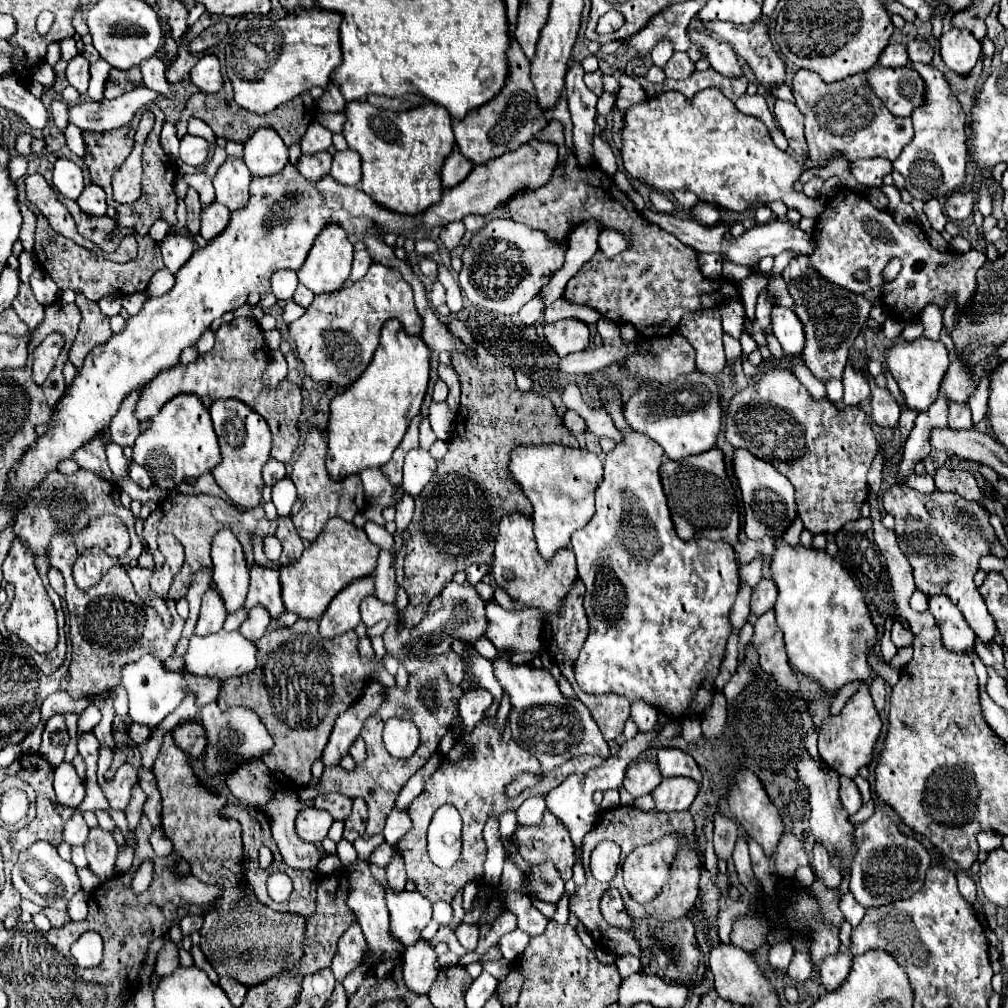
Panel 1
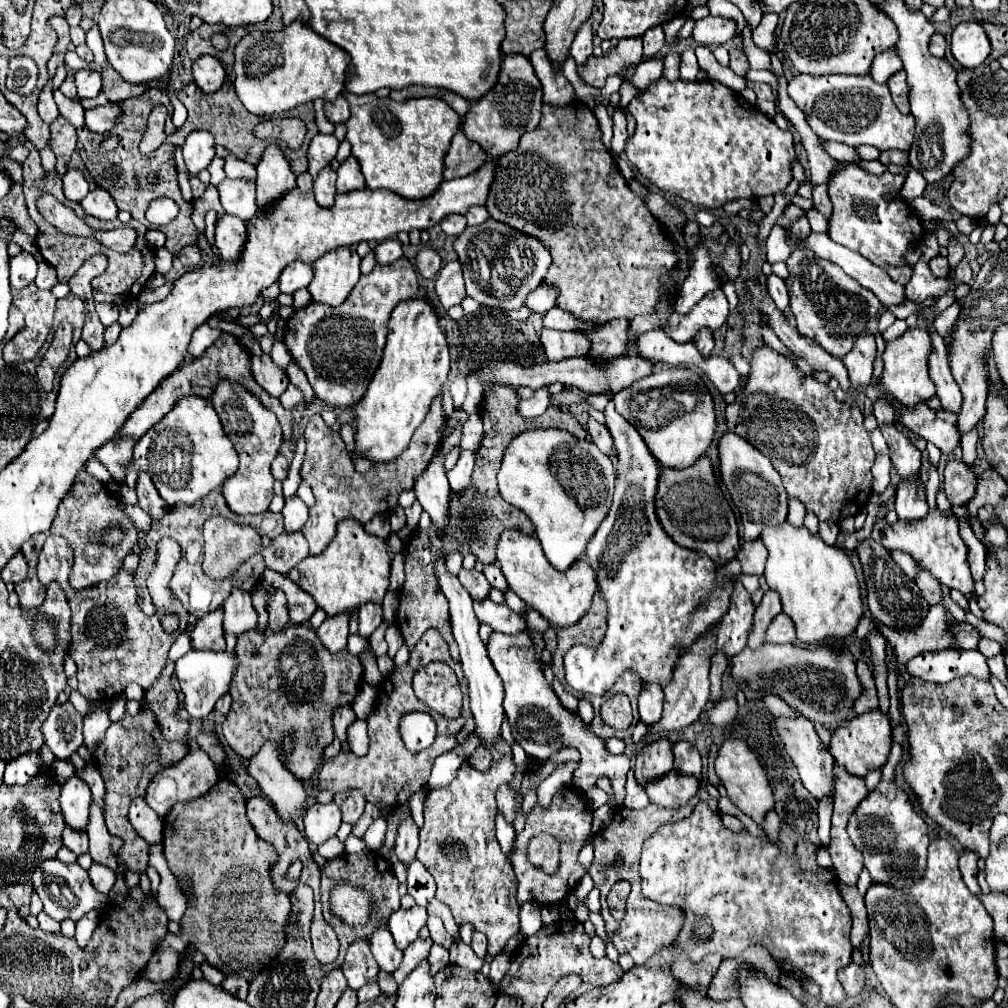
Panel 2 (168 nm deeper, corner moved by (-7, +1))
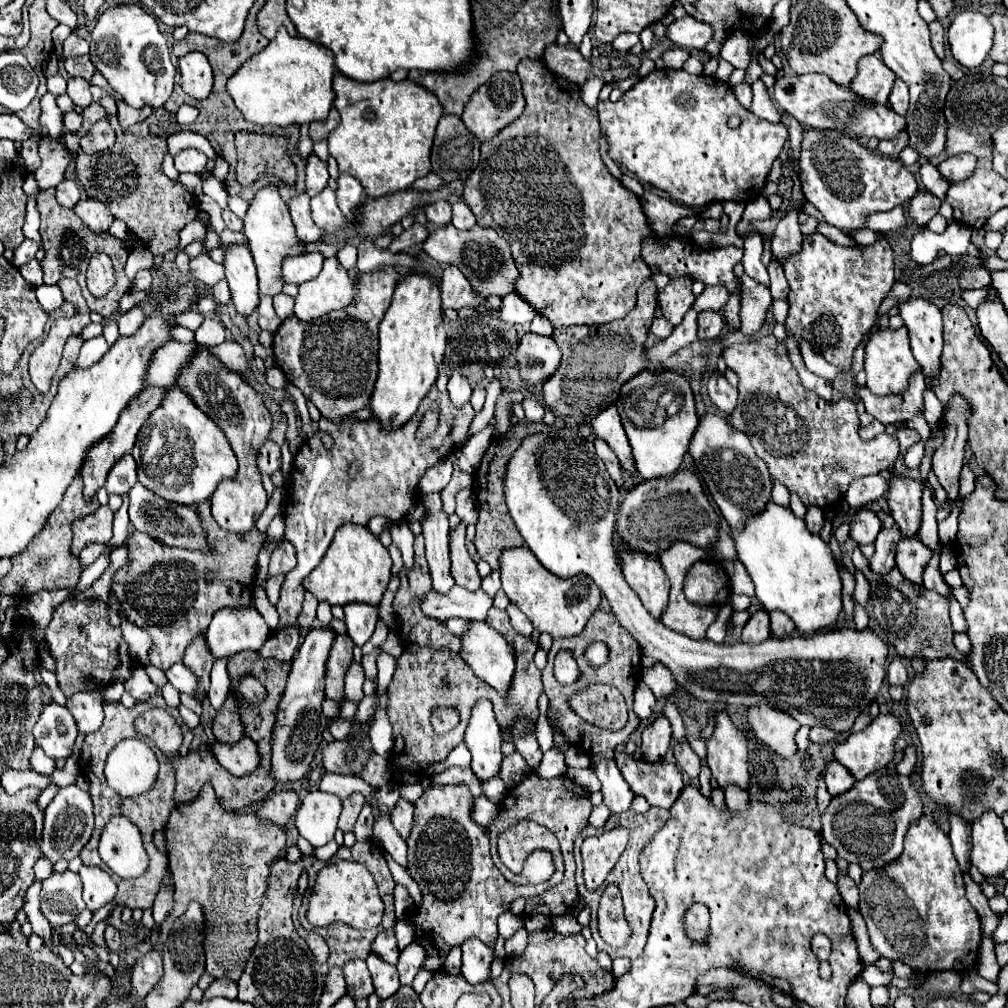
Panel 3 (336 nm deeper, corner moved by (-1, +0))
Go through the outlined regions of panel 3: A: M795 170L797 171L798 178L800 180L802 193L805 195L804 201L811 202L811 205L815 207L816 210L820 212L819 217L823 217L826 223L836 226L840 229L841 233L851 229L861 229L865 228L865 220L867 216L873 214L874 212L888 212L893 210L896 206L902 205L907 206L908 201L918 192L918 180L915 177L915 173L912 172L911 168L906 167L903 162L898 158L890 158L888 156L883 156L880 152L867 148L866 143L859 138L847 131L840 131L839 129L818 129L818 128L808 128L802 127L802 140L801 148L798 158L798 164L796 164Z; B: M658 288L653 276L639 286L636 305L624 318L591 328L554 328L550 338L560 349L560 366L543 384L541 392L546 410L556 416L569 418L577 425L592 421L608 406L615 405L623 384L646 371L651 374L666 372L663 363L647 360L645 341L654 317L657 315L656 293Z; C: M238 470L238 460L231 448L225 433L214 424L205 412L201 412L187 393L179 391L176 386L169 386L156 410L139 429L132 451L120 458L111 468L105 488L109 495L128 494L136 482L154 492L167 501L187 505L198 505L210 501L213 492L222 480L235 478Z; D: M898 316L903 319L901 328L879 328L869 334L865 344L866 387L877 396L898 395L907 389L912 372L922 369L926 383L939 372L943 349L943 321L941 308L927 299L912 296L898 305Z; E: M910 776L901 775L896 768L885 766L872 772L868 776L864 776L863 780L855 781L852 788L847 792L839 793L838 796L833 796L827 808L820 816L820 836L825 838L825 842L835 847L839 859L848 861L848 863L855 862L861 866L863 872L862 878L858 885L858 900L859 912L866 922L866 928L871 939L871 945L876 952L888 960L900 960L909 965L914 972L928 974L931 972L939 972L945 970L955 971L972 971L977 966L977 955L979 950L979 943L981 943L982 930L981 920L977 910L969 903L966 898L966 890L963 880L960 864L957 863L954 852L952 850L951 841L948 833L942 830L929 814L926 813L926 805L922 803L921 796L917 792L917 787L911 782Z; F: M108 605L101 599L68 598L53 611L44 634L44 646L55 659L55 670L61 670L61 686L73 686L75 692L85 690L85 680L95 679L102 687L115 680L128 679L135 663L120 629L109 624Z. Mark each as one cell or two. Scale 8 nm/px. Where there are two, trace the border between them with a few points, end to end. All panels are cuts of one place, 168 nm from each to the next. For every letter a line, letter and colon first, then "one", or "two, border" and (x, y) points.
A: one
B: one
C: two, border (130, 453), (135, 462), (138, 481)
D: two, border (904, 324), (908, 333), (911, 353), (920, 368)
E: two, border (925, 813), (908, 825), (902, 852), (896, 858), (880, 867), (864, 871)
F: one

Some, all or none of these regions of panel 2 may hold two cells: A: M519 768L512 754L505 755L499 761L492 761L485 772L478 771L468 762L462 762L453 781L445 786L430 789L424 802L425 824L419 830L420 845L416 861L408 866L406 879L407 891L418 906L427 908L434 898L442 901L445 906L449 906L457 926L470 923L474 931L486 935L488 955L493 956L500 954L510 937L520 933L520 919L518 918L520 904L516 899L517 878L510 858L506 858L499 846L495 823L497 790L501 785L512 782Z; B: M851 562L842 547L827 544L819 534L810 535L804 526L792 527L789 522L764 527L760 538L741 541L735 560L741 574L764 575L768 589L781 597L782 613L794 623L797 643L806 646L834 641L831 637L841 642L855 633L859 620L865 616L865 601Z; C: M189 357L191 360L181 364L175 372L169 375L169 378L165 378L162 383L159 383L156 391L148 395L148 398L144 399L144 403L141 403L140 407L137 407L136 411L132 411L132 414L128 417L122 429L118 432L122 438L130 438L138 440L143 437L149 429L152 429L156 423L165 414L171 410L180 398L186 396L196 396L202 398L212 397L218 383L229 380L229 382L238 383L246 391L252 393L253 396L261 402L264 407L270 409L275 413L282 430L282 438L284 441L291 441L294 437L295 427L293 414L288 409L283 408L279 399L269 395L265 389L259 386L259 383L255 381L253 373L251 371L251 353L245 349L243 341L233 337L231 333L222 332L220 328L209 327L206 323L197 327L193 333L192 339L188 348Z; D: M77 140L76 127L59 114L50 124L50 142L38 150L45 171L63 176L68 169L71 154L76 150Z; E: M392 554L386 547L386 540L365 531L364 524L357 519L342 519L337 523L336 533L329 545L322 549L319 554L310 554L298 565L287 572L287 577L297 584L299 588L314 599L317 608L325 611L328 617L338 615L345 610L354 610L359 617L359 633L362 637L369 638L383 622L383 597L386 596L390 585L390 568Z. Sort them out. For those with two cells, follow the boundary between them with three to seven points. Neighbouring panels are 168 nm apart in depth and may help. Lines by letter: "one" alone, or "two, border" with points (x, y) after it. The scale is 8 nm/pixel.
A: two, border (416, 860), (424, 867), (434, 881), (435, 897)
B: two, border (760, 537), (767, 552), (764, 574)
C: two, border (221, 331), (220, 335), (200, 356), (191, 359)
D: two, border (50, 142), (56, 158), (55, 171)
E: two, border (380, 604), (371, 601), (363, 602), (355, 611)

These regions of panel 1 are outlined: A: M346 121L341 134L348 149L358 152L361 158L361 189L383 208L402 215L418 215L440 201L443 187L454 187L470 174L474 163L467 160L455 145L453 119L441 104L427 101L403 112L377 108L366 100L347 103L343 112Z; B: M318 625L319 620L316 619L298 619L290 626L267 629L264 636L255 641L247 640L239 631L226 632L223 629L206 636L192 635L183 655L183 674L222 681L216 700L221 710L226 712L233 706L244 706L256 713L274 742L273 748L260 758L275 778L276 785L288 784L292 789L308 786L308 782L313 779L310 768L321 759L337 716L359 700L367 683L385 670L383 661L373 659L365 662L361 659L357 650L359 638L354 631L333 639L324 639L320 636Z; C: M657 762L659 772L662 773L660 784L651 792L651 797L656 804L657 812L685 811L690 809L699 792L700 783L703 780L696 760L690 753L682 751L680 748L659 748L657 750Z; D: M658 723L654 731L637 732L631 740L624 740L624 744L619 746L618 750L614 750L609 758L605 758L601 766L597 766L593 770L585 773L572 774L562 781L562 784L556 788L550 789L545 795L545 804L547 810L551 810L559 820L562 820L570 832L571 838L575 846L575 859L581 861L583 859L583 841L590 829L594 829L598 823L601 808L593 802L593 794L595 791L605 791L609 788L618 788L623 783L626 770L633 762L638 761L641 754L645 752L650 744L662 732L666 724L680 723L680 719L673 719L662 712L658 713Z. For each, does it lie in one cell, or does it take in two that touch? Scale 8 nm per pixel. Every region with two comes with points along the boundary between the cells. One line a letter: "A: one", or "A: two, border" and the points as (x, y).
A: two, border (455, 145), (451, 148), (440, 166), (440, 183), (443, 186)
B: two, border (254, 641), (256, 667), (243, 675), (231, 676), (222, 681)
C: two, border (663, 777), (686, 776), (699, 783)
D: one

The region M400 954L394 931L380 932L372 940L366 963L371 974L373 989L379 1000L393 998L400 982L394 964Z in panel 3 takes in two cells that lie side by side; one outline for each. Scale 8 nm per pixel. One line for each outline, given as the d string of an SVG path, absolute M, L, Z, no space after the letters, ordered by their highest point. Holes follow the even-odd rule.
M394 931L380 932L377 937L372 940L370 947L370 955L377 956L384 963L394 965L397 963L400 954L397 948L397 939Z
M374 955L368 956L366 963L371 974L374 992L379 997L379 1000L393 998L400 987L395 966L384 963L383 960Z

